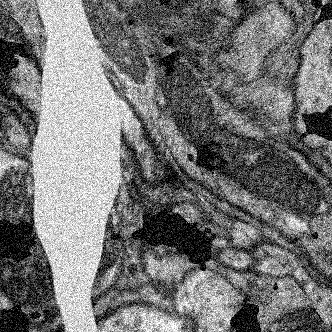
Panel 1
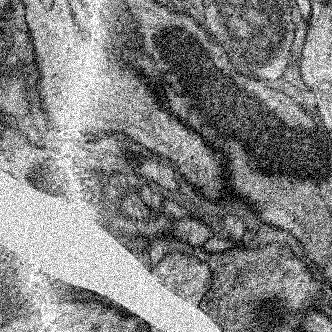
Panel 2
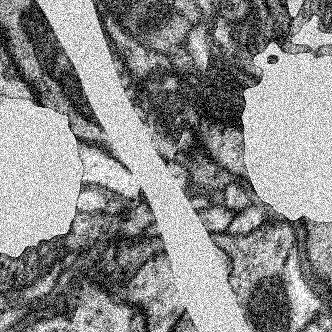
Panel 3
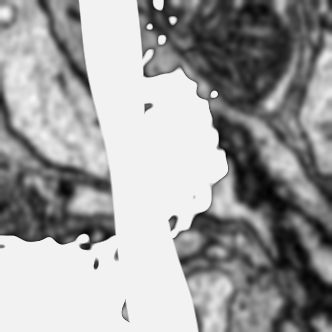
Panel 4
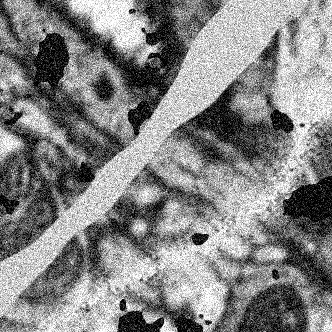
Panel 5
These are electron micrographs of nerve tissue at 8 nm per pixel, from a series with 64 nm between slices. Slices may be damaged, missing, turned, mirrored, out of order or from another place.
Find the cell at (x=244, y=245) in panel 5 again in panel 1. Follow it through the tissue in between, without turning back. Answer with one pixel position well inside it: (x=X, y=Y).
(x=240, y=260)

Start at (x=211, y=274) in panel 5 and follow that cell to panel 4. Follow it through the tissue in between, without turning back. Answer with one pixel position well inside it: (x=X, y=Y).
(x=209, y=294)

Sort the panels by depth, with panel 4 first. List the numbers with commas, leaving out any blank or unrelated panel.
4, 2, 3, 1, 5

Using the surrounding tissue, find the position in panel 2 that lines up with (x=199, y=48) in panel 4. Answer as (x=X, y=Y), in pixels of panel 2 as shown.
(x=217, y=19)

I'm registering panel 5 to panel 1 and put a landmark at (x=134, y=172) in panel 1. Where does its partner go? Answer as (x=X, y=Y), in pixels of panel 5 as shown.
(x=73, y=153)

